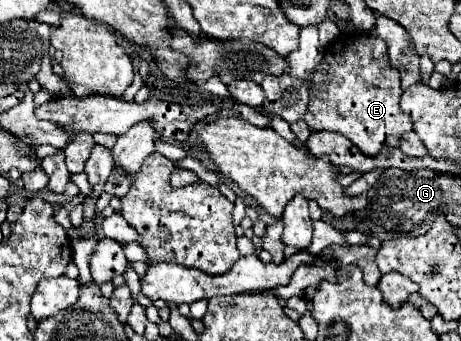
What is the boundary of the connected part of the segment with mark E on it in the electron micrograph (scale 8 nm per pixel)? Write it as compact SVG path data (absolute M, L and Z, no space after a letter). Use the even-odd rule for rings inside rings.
M353 34L335 40L325 48L323 62L309 80L315 86L305 114L311 130L339 132L367 156L377 156L385 146L399 146L401 136L413 130L409 116L399 106L403 92L399 72L389 64L387 46L381 38Z

